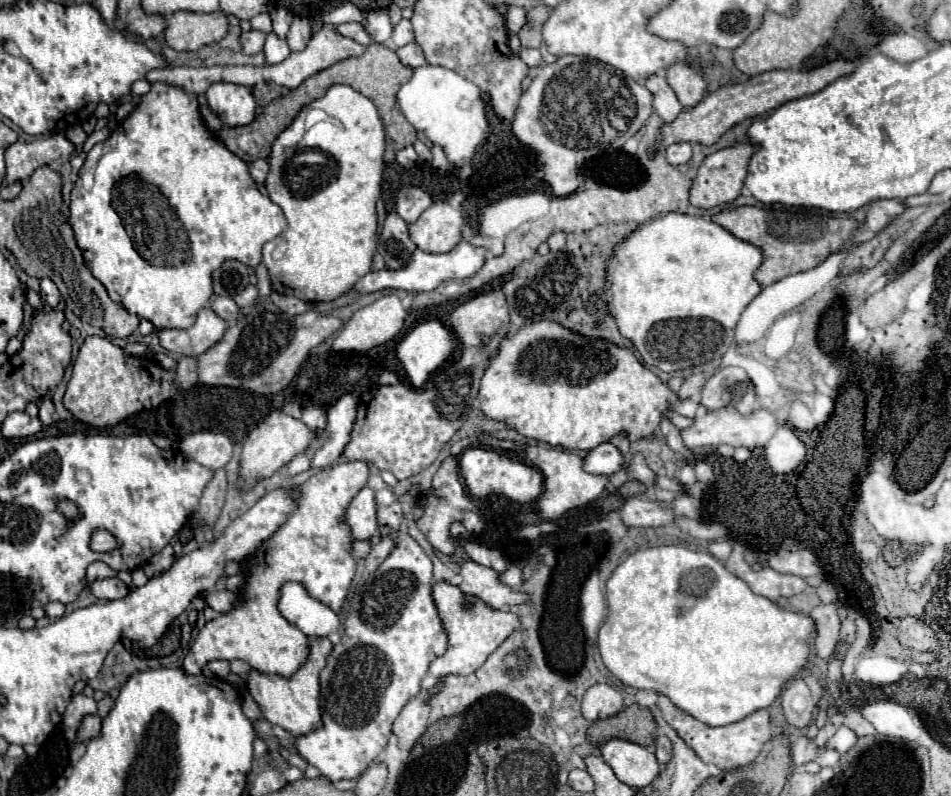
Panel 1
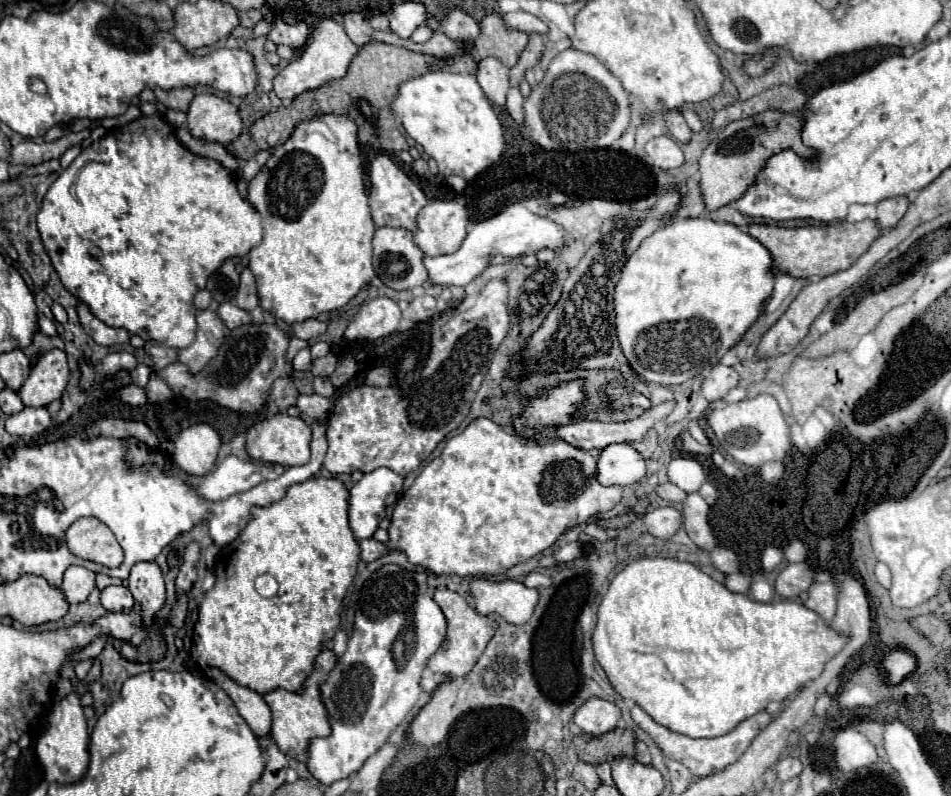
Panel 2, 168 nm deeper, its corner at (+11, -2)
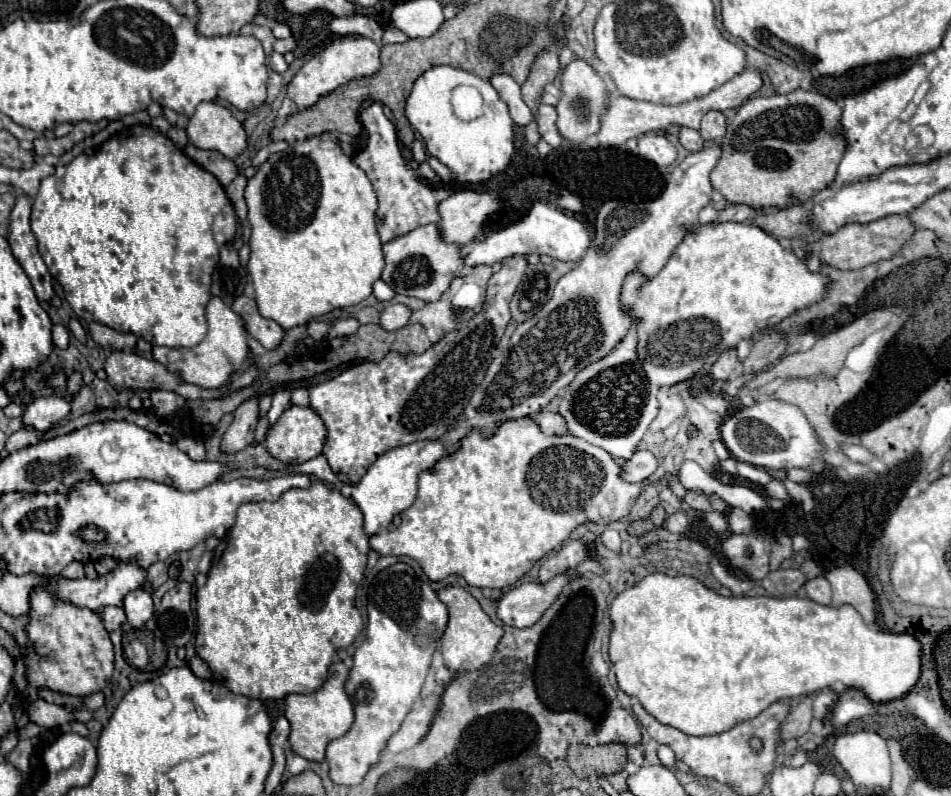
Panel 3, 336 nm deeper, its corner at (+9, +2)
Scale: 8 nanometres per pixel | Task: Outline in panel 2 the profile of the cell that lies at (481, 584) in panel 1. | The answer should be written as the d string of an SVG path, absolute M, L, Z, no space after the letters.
M473 577L469 583L469 593L479 615L499 615L513 625L527 623L535 601L539 599L537 589L529 589L511 579L491 581L485 577Z

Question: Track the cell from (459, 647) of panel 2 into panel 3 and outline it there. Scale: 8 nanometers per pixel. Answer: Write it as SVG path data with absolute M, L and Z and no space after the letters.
M445 587L439 591L439 599L449 609L449 623L441 637L441 651L445 665L451 671L475 671L481 665L489 663L503 637L503 629L489 619L489 615L481 609L479 601L463 587Z

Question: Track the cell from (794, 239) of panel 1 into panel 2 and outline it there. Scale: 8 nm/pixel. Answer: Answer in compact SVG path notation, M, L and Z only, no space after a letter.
M843 221L839 225L805 225L805 227L777 227L767 223L751 223L747 225L747 233L755 237L759 243L763 243L771 257L773 273L789 273L791 277L805 277L805 279L821 279L831 273L837 273L839 269L847 269L855 257L863 255L867 251L867 245L879 237L881 229L875 221L861 221L861 223L849 223Z

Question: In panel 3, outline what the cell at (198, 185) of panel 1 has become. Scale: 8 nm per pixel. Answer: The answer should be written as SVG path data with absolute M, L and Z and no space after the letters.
M143 127L123 129L121 135L111 137L109 141L105 141L97 149L97 153L93 153L91 157L89 155L79 155L65 169L67 171L65 171L63 177L51 175L51 177L45 177L41 181L39 193L37 193L35 203L33 203L31 231L37 237L39 255L43 257L49 273L65 289L65 299L71 305L71 309L75 311L75 315L81 317L87 323L95 321L95 323L107 325L107 327L111 327L119 333L133 333L137 337L143 337L151 345L165 345L165 347L195 347L195 345L199 345L207 335L205 307L211 299L211 293L209 293L211 271L219 261L221 245L229 243L235 237L235 231L237 231L235 209L233 209L231 201L227 199L227 195L225 195L223 187L219 185L219 181L211 173L197 167L183 151L179 151L179 147L173 145L171 139L167 139L165 135L161 135L155 129L143 129Z

